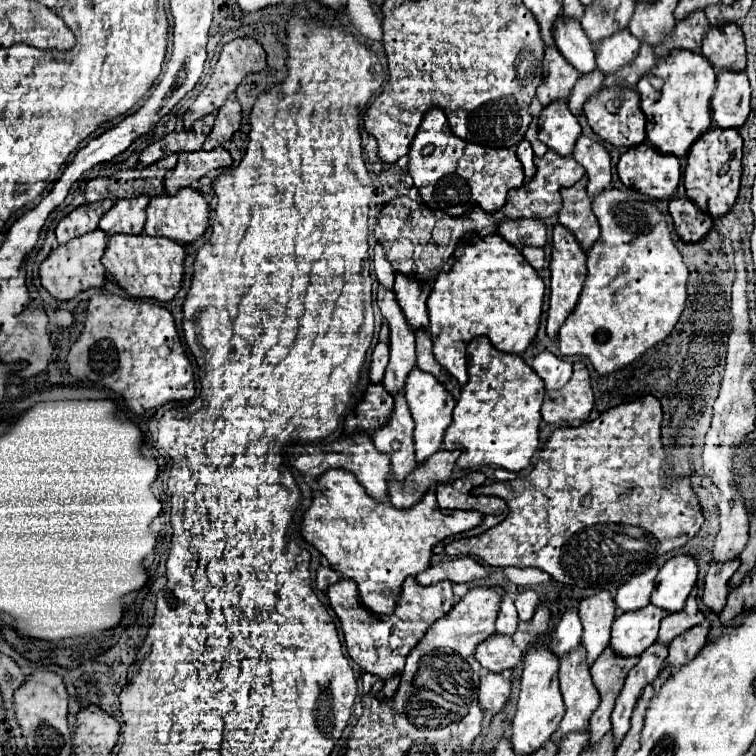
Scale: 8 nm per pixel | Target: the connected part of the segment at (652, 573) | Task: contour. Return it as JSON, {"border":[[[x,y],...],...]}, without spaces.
{"border":[[[648,568],[646,572],[630,578],[624,586],[618,588],[616,604],[622,612],[638,610],[650,602],[650,592],[654,588],[654,578],[658,574],[658,568]]]}

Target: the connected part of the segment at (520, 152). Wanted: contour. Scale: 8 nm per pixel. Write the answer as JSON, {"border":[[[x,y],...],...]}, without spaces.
{"border":[[[522,140],[522,144],[518,144],[516,156],[518,156],[518,160],[522,162],[522,170],[524,170],[524,174],[526,174],[526,180],[534,178],[534,174],[536,174],[536,166],[534,166],[534,152],[532,152],[528,140]]]}

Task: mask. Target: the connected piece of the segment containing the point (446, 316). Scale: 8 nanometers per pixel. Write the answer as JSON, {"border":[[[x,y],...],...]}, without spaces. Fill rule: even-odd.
{"border":[[[486,236],[472,238],[466,246],[454,252],[454,260],[450,272],[440,272],[434,280],[432,292],[428,296],[428,316],[430,326],[428,332],[434,344],[434,356],[440,366],[444,366],[460,384],[466,384],[466,344],[474,336],[490,336],[490,342],[502,352],[522,354],[536,336],[540,316],[542,316],[542,300],[544,300],[544,282],[536,274],[536,270],[526,264],[524,256],[510,242],[502,240],[502,236]]]}

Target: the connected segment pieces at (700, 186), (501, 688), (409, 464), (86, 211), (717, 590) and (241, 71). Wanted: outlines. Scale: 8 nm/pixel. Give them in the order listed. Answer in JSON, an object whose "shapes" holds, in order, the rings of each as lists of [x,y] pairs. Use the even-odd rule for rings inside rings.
{"shapes":[[[[712,126],[704,136],[700,136],[690,154],[686,156],[686,168],[682,174],[682,182],[686,188],[686,196],[712,218],[724,216],[736,202],[740,190],[742,176],[742,136],[734,128],[718,128]]],[[[482,674],[480,686],[478,686],[478,702],[482,708],[500,712],[510,696],[510,680],[506,680],[502,674]]],[[[404,392],[394,394],[394,410],[388,418],[388,422],[382,428],[376,428],[372,432],[372,442],[378,446],[378,450],[384,450],[392,458],[392,472],[396,480],[404,480],[406,474],[410,474],[416,468],[416,456],[414,456],[414,420],[410,410],[406,408]]],[[[102,200],[102,202],[94,202],[94,204],[86,204],[80,206],[76,210],[72,210],[66,218],[60,220],[58,228],[56,228],[56,240],[58,244],[66,244],[72,238],[84,236],[88,232],[94,232],[98,228],[98,220],[114,206],[114,200]]],[[[736,556],[734,560],[728,562],[712,562],[710,570],[706,574],[706,584],[704,584],[704,594],[702,602],[712,608],[716,614],[720,614],[722,606],[726,604],[726,594],[728,594],[728,580],[740,566],[740,558]]],[[[236,38],[236,40],[228,42],[222,48],[220,60],[216,62],[216,68],[214,68],[214,74],[212,74],[210,82],[204,86],[204,90],[198,94],[198,98],[192,102],[192,106],[184,114],[184,128],[190,130],[194,120],[198,120],[198,118],[202,118],[206,114],[216,114],[248,74],[262,72],[262,70],[266,70],[266,54],[264,54],[262,46],[254,38]]]]}

